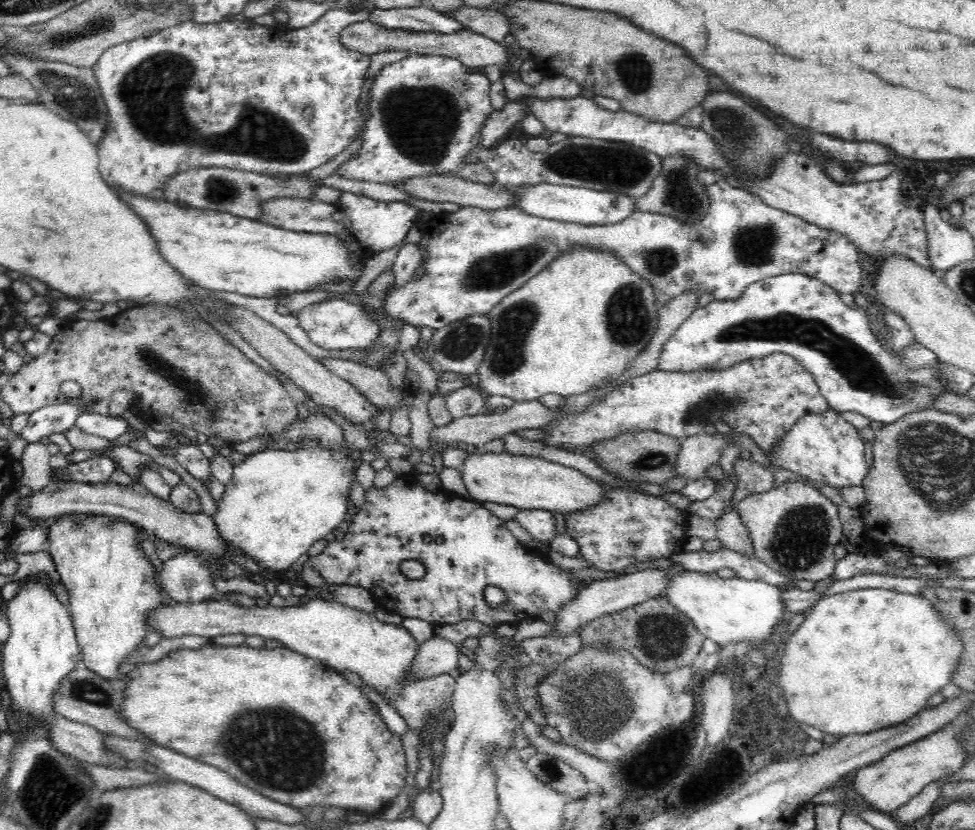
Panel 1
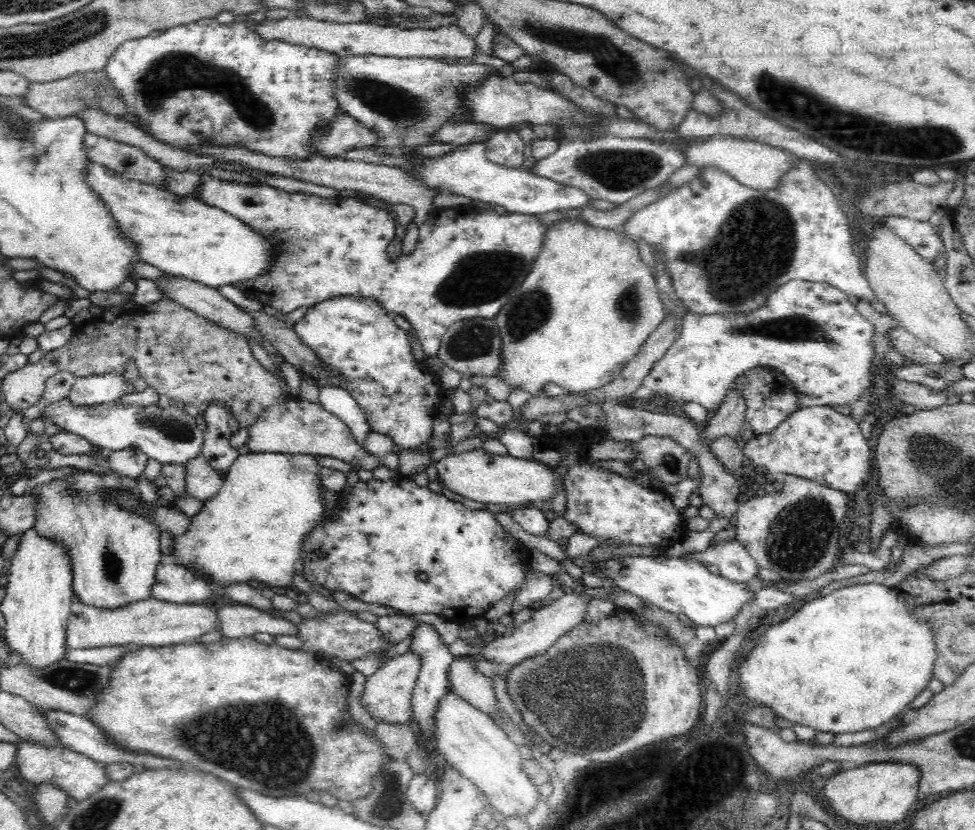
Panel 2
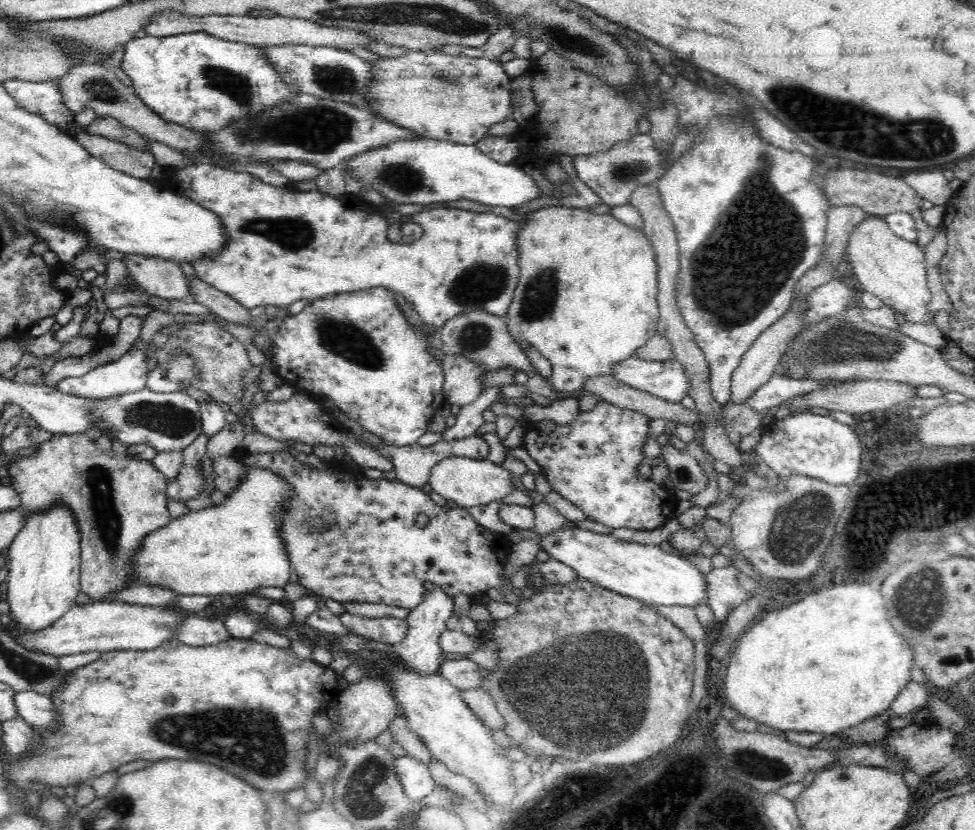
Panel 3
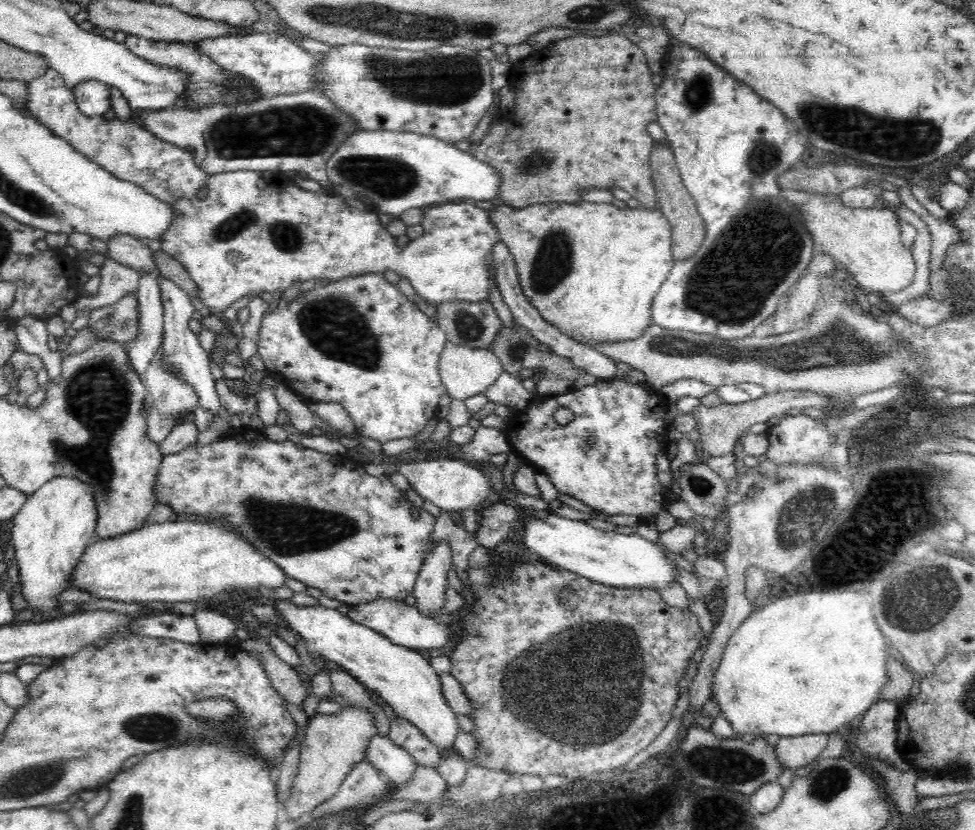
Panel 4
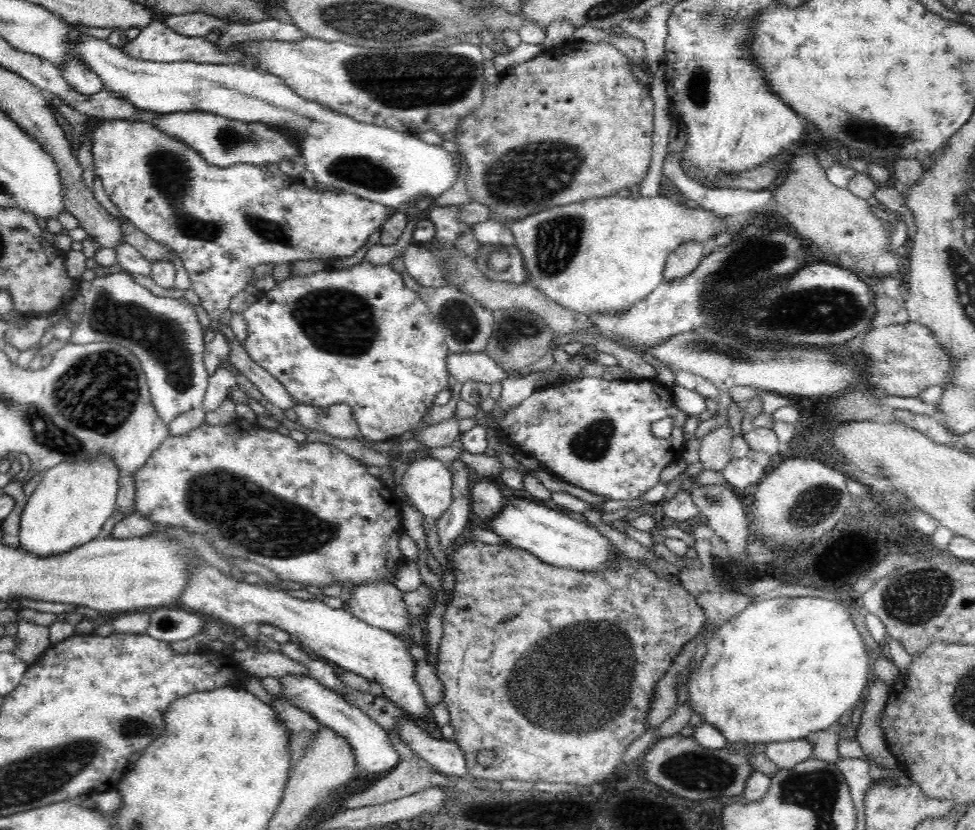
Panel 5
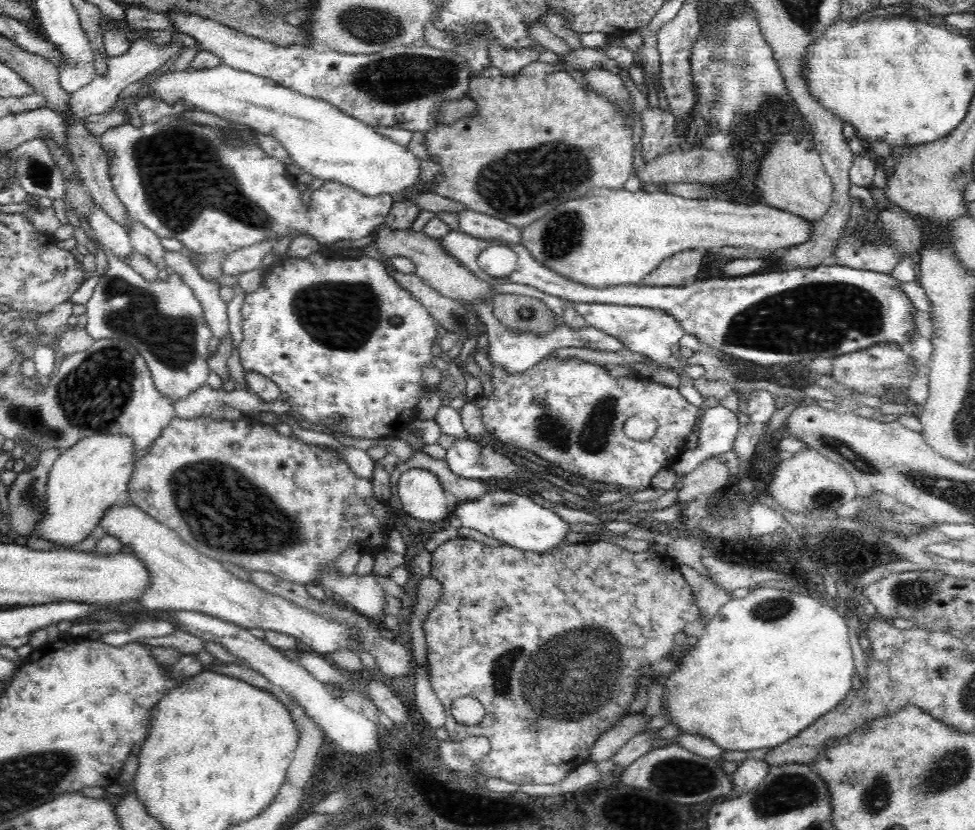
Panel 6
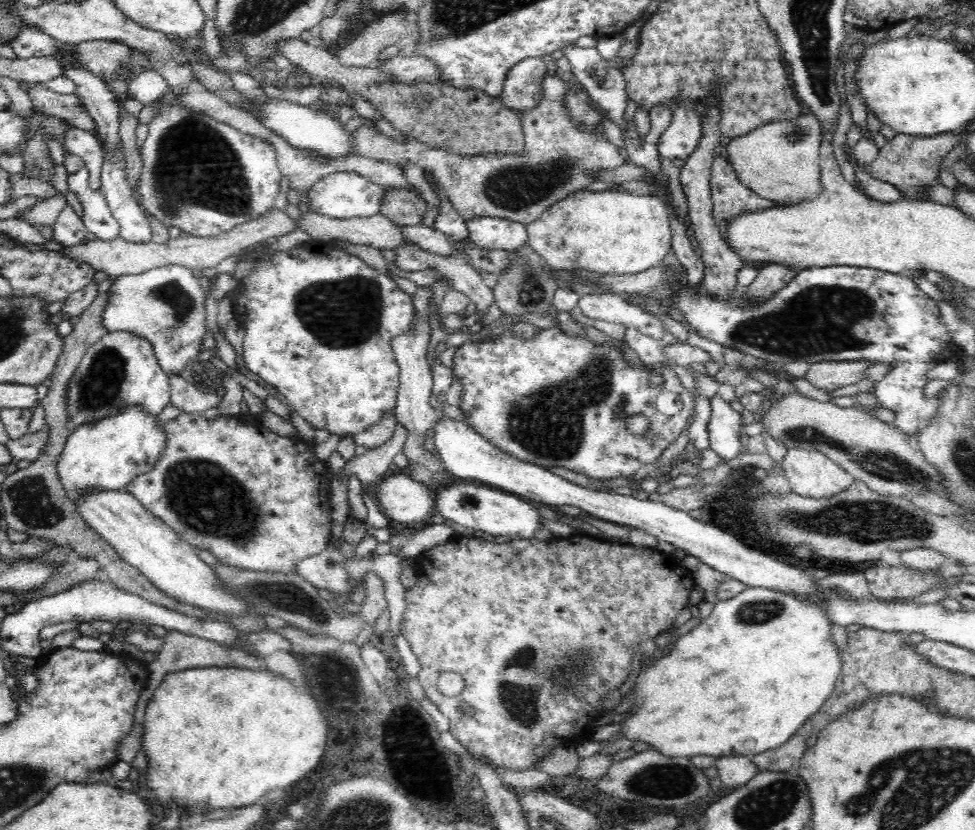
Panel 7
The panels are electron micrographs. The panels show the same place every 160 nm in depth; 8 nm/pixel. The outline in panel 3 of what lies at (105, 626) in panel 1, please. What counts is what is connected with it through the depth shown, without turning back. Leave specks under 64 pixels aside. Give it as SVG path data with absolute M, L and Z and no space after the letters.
M91 429L88 433L84 434L70 434L70 435L53 435L53 438L48 440L48 442L40 442L40 444L36 444L32 448L30 448L28 451L24 451L23 453L28 452L29 457L11 457L8 456L9 462L9 474L11 478L11 484L17 495L17 500L18 500L18 505L20 506L20 511L22 513L26 514L34 514L34 512L44 512L44 510L48 510L48 508L52 508L55 505L66 505L74 515L74 518L76 519L77 525L78 525L78 530L80 531L81 534L81 578L80 578L80 590L81 594L84 597L85 600L91 601L91 602L102 602L102 600L106 600L106 596L110 596L110 594L116 594L116 592L122 592L122 590L126 590L128 586L133 586L136 585L134 584L134 579L132 579L132 560L134 560L134 554L138 552L138 548L140 548L140 544L144 542L144 538L148 536L148 534L152 534L154 530L160 530L160 528L164 528L166 524L168 524L171 520L172 517L170 516L170 513L168 513L168 507L166 507L166 504L168 504L168 499L167 499L167 478L165 477L164 474L162 474L155 466L152 460L140 460L139 458L127 458L127 448L130 446L130 444L126 444L125 442L120 442L117 438L114 438L111 436L111 434L104 433L102 429Z

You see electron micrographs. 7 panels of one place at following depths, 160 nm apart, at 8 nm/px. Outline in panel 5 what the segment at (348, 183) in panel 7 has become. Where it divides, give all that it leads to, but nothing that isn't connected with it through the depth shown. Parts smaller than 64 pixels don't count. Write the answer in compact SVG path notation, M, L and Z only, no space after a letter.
M100 120L88 121L86 124L86 130L82 132L81 141L88 140L90 138L90 144L92 145L92 154L94 155L94 174L99 176L102 180L102 184L106 194L110 200L116 204L121 213L129 222L131 222L137 229L145 232L150 238L153 238L156 242L166 245L170 250L173 250L175 254L182 260L185 270L189 274L191 280L190 288L198 294L202 309L207 312L210 320L210 328L214 332L214 338L210 343L205 344L204 350L204 362L206 362L206 370L208 375L212 376L216 369L218 369L220 362L229 356L232 348L226 338L226 336L219 330L221 324L218 322L220 315L228 310L228 304L230 300L242 292L246 286L248 286L250 276L254 272L256 266L260 264L290 264L294 265L295 262L300 260L334 260L334 258L347 258L356 254L366 242L368 242L368 236L370 236L376 229L380 228L387 220L392 216L396 209L388 208L380 203L375 203L370 200L366 200L356 196L355 193L337 191L330 189L328 191L317 191L314 188L306 187L302 182L299 182L284 174L278 164L264 164L264 166L254 166L253 164L236 164L234 166L214 166L208 164L204 158L200 157L196 151L190 149L188 145L179 138L172 138L170 134L166 134L161 130L158 130L155 126L148 124L147 122L133 121L133 120Z

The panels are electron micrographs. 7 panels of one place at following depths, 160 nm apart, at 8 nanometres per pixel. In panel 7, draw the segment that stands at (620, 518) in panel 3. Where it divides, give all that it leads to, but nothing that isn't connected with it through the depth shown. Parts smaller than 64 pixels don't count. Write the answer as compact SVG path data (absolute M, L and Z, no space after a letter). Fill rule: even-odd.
M556 324L551 328L540 328L536 332L536 336L532 340L522 340L519 336L512 338L509 332L503 330L499 331L499 335L492 336L491 332L483 332L476 336L471 337L464 345L456 351L453 360L453 375L457 376L464 386L462 404L460 408L467 415L469 425L472 430L476 431L478 434L482 435L486 440L490 441L492 445L498 447L498 449L511 454L512 457L520 459L524 462L529 462L541 467L550 468L552 466L562 466L562 468L568 468L568 470L574 470L574 472L579 472L580 474L585 474L590 476L590 478L595 479L610 479L610 478L632 478L638 469L648 462L654 462L660 458L660 455L670 444L673 444L684 428L688 426L688 420L690 416L695 412L695 396L684 388L680 378L672 369L668 367L662 372L662 378L664 379L664 384L662 386L652 386L650 384L650 373L653 366L646 366L641 362L640 366L634 366L633 363L627 363L624 360L623 353L619 351L612 344L596 344L590 341L584 336L568 336L559 328L559 324ZM663 392L675 392L680 396L683 402L682 410L675 416L665 416L662 412L659 412L656 408L655 401L659 394ZM634 414L644 414L651 423L651 433L646 436L634 436L628 433L626 429L626 420Z

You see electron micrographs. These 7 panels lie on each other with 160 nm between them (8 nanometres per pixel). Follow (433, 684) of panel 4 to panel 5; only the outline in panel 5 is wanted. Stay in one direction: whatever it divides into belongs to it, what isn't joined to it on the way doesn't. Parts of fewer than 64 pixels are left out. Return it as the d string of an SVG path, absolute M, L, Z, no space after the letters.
M198 558L192 566L188 586L176 600L184 606L211 614L217 620L236 627L248 622L272 624L291 635L292 642L315 658L334 662L344 671L355 672L368 682L380 684L385 697L403 708L411 717L428 718L431 706L424 699L416 677L415 658L408 651L408 642L398 635L370 626L356 618L347 607L332 608L319 599L303 600L288 595L282 589L239 582L226 577L217 567Z

